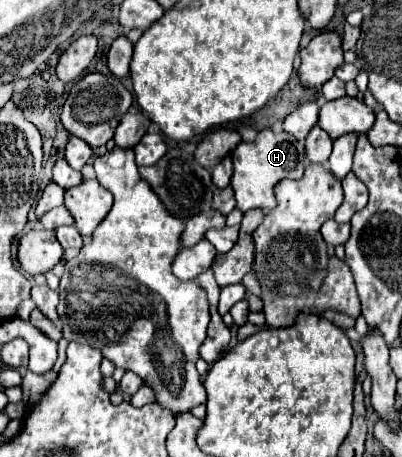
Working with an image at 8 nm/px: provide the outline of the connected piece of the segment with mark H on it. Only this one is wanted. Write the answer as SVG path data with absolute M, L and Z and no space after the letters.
M263 128L253 142L239 142L239 146L233 150L233 176L231 176L231 188L235 190L237 208L241 212L247 212L251 208L263 208L271 210L275 208L277 200L273 194L273 186L283 178L301 178L305 168L305 146L297 138L291 138L291 134L285 134L285 130L271 130Z

